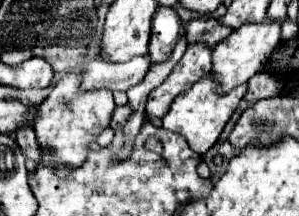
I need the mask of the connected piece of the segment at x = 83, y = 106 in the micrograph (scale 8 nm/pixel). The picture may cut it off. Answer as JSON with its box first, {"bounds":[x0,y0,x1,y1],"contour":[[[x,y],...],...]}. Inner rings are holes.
{"bounds":[34,71,116,167],"contour":[[[82,71],[66,73],[50,91],[50,95],[38,105],[38,121],[34,121],[34,131],[38,135],[40,147],[52,151],[52,163],[60,167],[82,165],[88,153],[88,145],[96,141],[104,127],[108,127],[110,117],[116,109],[112,93],[108,89],[86,91],[82,89]]]}

